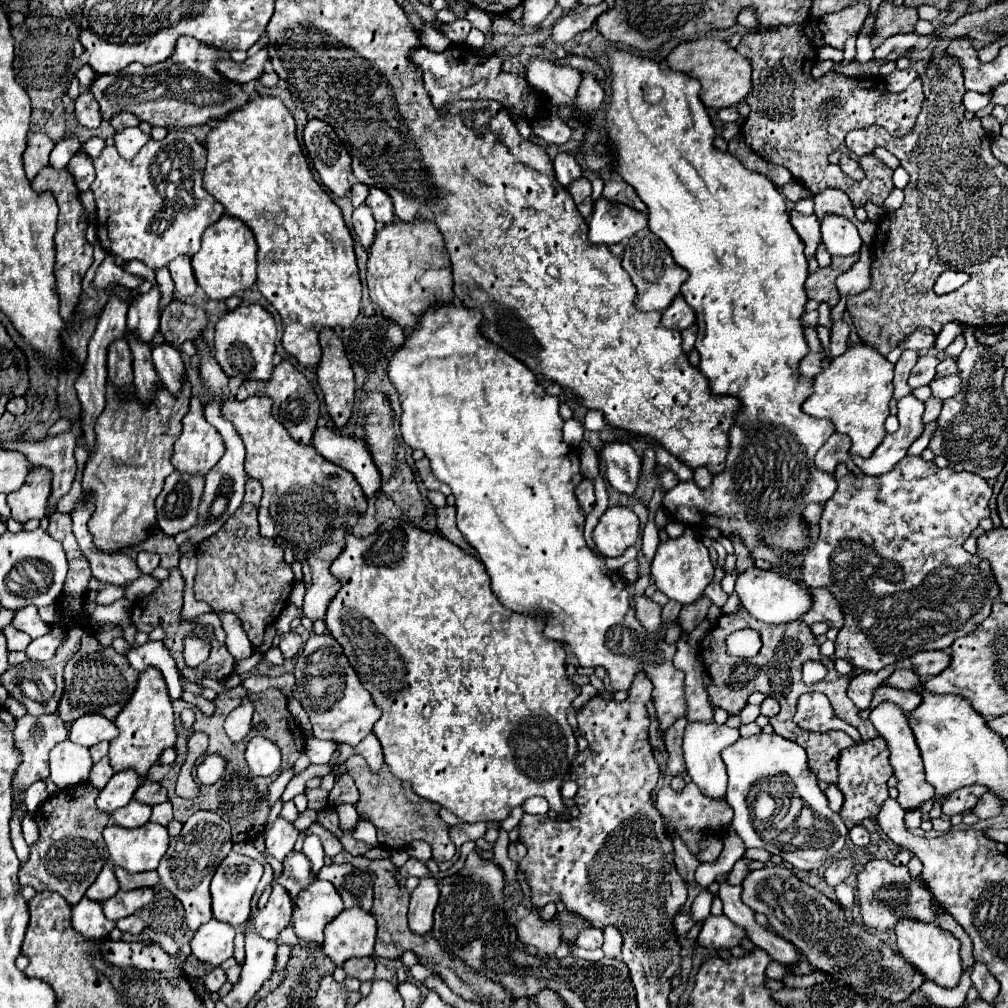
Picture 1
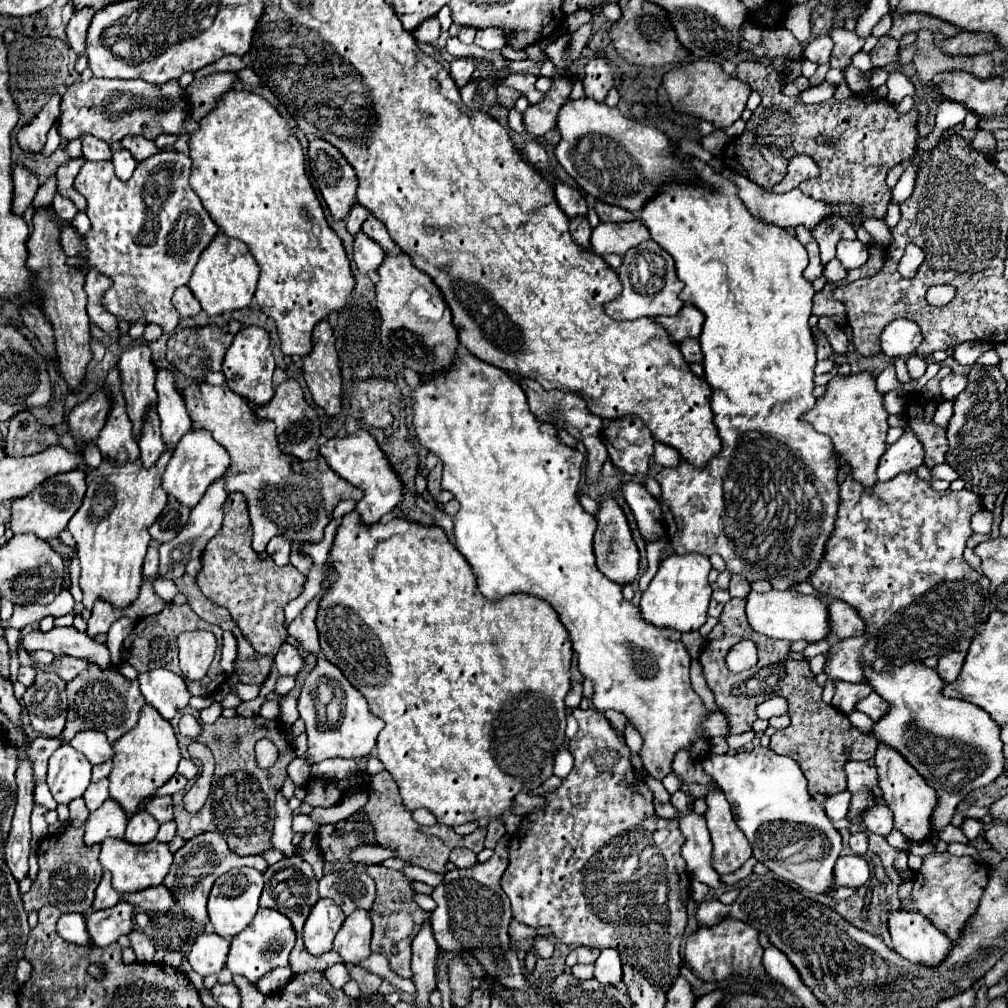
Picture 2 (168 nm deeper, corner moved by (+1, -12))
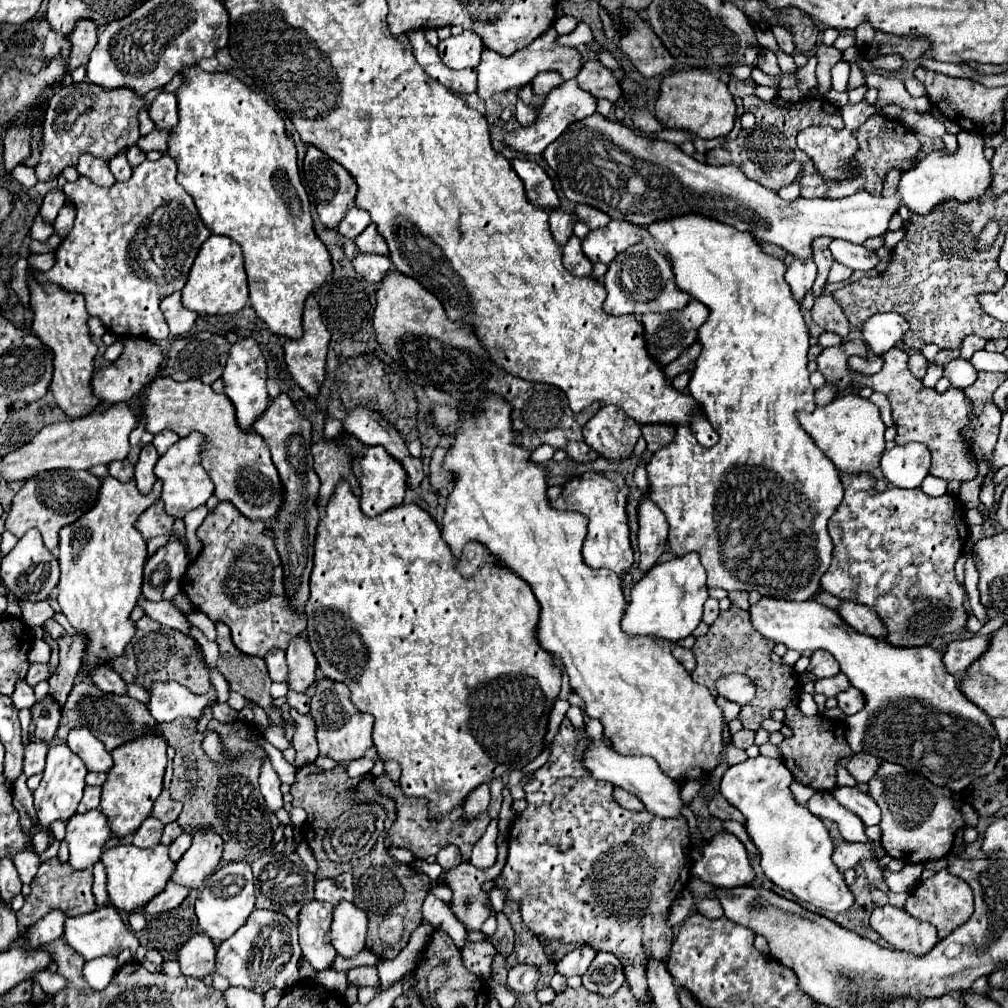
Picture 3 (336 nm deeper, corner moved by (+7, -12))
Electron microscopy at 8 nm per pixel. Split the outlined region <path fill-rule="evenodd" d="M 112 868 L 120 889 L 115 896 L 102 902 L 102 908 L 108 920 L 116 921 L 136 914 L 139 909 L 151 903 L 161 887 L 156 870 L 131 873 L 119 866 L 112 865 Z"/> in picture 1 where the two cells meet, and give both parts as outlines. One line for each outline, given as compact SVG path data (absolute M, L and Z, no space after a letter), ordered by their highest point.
M112 865L113 872L119 881L120 890L133 890L137 888L151 887L156 891L160 889L160 879L156 870L131 873L125 868Z
M137 888L133 890L117 891L115 896L103 901L104 916L108 920L120 920L126 916L136 914L139 909L144 908L146 904L151 903L156 896L157 891L154 888Z

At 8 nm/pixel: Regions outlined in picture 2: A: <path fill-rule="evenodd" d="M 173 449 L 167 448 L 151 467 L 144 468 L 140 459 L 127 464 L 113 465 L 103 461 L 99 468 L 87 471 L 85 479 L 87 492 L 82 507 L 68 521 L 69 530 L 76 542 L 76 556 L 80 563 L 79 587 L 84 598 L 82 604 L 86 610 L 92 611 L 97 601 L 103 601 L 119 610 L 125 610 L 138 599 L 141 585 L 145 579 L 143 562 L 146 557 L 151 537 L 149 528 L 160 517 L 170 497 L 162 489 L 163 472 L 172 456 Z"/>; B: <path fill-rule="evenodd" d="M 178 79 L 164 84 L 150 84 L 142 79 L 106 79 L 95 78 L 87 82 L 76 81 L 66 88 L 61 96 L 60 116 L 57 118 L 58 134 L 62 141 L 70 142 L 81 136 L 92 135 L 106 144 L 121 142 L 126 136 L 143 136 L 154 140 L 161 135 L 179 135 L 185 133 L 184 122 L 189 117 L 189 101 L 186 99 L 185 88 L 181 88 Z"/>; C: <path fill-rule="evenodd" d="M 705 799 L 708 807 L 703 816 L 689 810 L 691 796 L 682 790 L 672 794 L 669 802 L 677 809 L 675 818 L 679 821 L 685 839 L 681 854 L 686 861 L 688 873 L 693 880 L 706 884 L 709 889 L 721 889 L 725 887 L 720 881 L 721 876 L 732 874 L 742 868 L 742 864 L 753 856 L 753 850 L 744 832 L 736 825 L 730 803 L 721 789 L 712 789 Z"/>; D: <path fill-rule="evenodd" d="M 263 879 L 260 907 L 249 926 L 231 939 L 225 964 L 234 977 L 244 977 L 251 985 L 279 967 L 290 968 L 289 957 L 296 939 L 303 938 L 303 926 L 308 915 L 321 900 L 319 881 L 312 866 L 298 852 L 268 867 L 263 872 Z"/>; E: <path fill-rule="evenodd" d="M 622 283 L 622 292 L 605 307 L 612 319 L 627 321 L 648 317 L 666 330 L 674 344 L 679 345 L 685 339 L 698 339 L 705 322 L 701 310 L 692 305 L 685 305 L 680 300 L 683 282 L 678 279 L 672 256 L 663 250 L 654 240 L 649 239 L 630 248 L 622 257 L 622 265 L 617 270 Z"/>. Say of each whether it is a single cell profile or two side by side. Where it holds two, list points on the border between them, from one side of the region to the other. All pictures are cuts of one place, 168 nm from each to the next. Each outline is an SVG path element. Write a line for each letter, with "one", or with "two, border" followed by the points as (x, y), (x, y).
A: one
B: one
C: two, border (705, 815), (706, 827), (710, 834), (712, 845), (710, 855), (711, 867), (720, 876)
D: two, border (259, 908), (273, 908), (281, 912), (292, 924), (297, 937)
E: two, border (685, 305), (673, 315), (658, 315), (652, 318)

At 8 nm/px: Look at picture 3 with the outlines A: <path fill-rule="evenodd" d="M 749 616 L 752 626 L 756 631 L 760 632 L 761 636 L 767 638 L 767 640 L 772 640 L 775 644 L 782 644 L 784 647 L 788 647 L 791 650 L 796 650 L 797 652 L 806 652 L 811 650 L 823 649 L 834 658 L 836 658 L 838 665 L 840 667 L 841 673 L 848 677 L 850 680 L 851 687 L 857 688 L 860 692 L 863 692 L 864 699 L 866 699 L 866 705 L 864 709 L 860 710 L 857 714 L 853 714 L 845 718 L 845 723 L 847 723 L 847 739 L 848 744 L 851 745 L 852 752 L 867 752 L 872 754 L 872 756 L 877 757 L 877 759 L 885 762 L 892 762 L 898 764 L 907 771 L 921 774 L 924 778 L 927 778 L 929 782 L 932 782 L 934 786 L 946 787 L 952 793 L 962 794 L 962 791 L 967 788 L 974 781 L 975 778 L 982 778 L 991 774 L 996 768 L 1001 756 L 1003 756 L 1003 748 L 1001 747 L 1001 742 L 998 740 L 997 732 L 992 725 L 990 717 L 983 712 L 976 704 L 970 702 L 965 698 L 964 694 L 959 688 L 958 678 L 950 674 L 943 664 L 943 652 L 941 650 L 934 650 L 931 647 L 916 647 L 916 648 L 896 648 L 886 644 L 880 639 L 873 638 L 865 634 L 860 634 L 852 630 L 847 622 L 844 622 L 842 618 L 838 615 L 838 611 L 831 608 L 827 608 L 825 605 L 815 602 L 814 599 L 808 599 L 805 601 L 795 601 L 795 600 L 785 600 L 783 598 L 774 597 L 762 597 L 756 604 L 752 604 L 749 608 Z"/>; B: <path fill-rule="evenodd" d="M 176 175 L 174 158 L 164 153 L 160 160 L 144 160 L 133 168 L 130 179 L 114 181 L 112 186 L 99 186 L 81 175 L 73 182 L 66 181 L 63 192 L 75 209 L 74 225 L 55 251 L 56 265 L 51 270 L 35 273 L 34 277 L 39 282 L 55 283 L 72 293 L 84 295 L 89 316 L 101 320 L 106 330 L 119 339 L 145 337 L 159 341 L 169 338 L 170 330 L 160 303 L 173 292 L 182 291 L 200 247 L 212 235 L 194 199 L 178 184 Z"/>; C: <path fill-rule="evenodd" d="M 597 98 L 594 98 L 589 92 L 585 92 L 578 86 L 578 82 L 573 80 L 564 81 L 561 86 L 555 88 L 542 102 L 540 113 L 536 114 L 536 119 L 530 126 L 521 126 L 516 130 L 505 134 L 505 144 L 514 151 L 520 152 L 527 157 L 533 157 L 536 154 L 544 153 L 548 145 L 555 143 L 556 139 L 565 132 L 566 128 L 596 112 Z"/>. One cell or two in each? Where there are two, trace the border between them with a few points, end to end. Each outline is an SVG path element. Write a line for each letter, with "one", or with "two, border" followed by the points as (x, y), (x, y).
A: one
B: one
C: one

